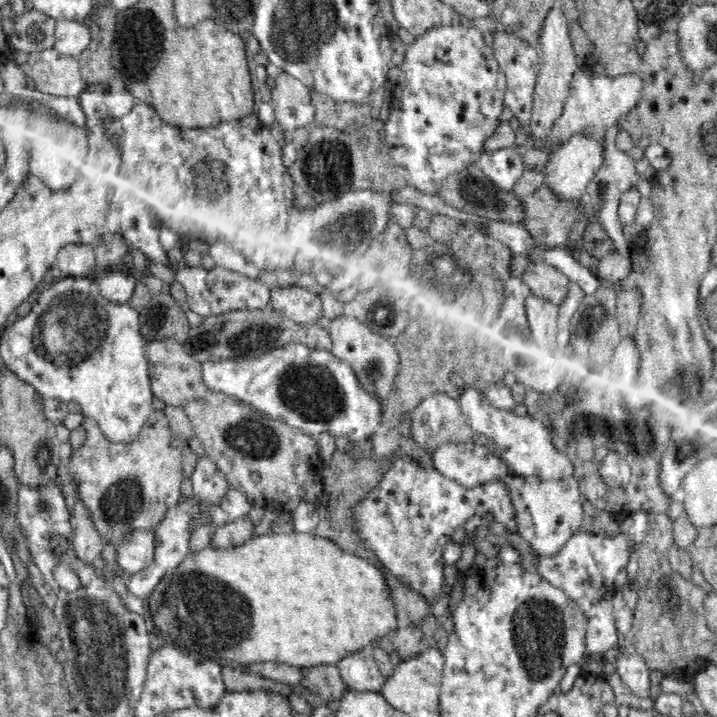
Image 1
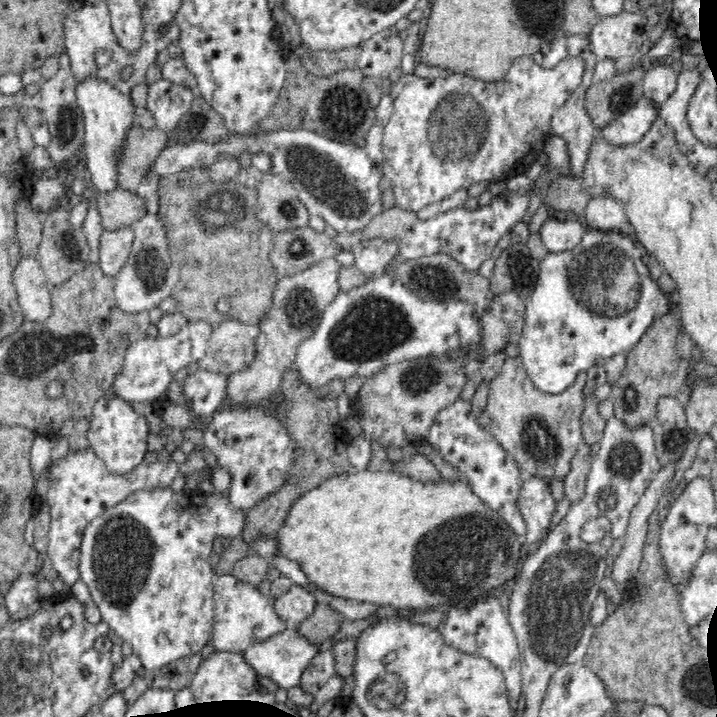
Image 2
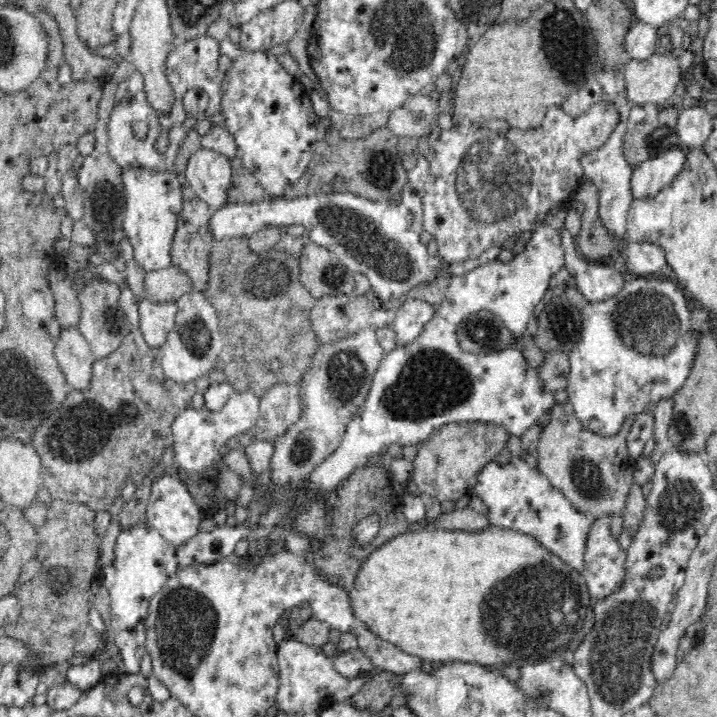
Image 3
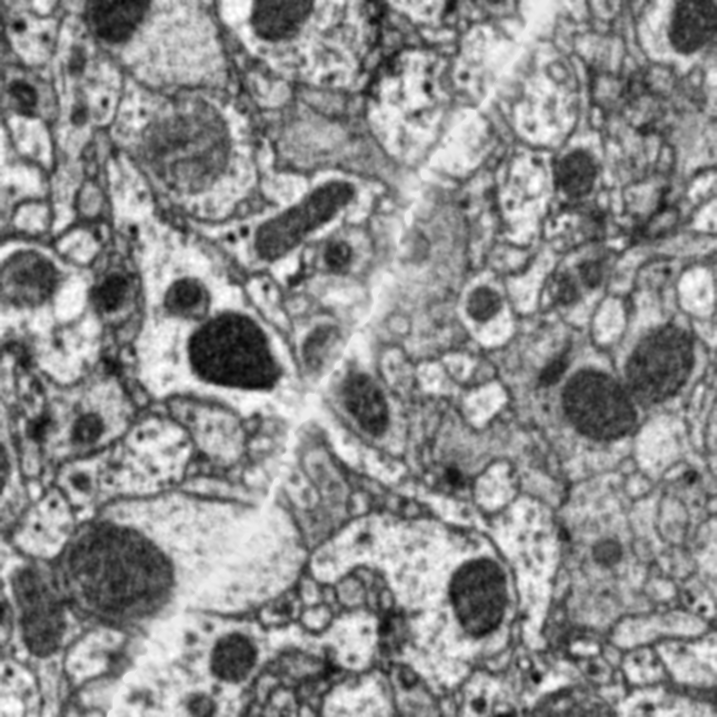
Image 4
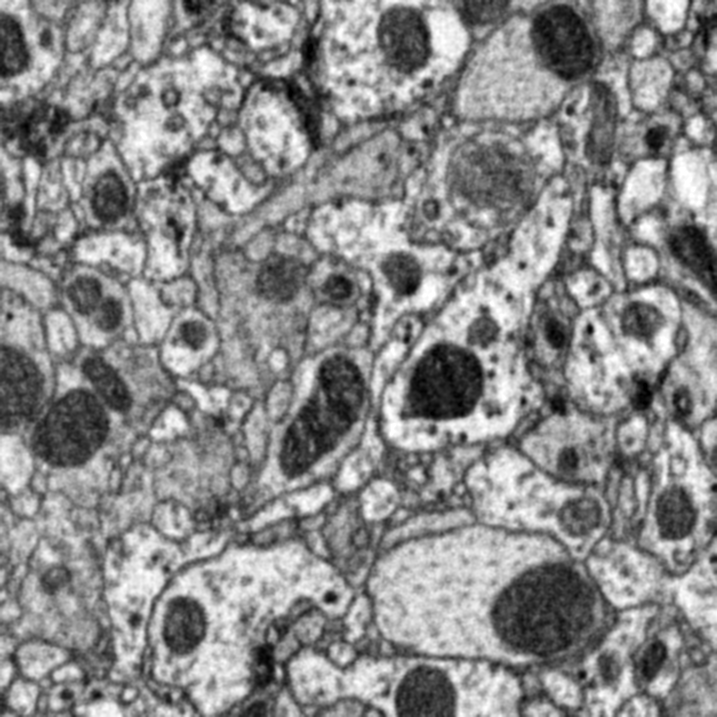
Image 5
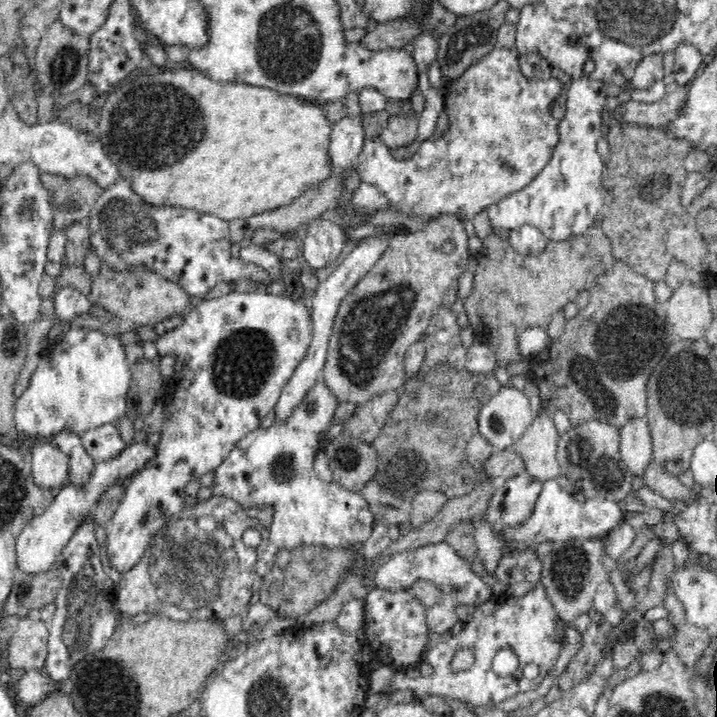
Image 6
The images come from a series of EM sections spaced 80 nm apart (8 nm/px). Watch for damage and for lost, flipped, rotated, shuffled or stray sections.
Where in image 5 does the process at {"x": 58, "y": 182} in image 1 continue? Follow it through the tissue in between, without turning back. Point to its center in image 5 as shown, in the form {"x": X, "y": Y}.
{"x": 646, "y": 179}

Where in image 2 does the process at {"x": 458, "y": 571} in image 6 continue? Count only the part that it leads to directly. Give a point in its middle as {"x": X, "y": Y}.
{"x": 167, "y": 101}

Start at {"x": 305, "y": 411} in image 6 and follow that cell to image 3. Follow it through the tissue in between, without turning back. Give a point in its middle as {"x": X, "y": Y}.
{"x": 382, "y": 240}

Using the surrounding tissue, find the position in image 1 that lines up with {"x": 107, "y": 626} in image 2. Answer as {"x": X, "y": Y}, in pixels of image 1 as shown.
{"x": 550, "y": 703}

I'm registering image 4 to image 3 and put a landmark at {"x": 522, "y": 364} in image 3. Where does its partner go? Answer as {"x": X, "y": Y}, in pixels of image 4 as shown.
{"x": 147, "y": 327}

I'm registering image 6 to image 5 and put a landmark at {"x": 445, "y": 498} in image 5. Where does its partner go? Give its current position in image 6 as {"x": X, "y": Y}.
{"x": 256, "y": 246}

